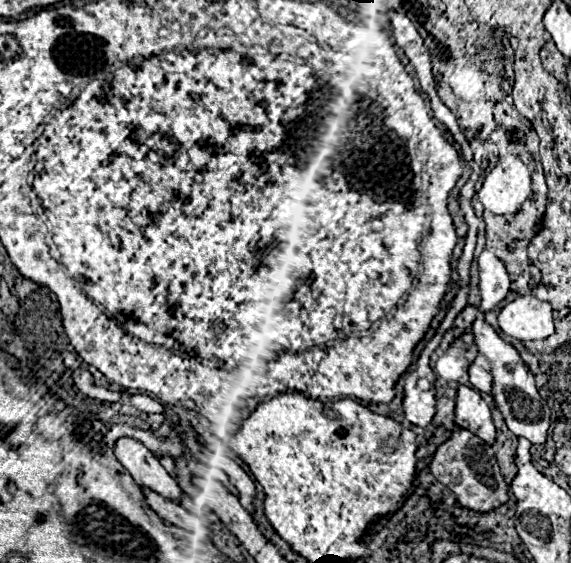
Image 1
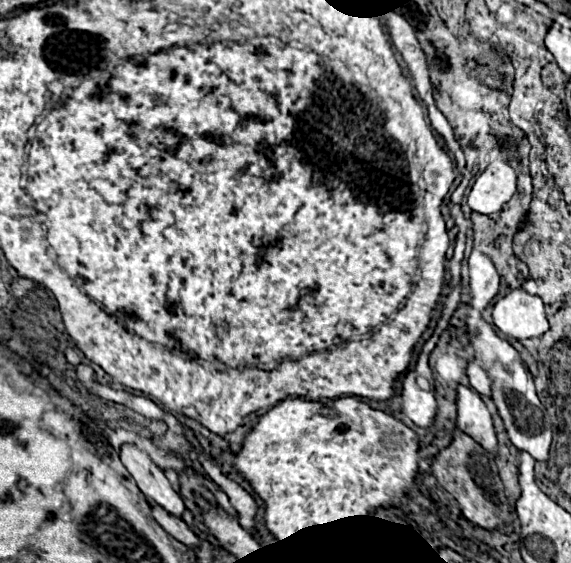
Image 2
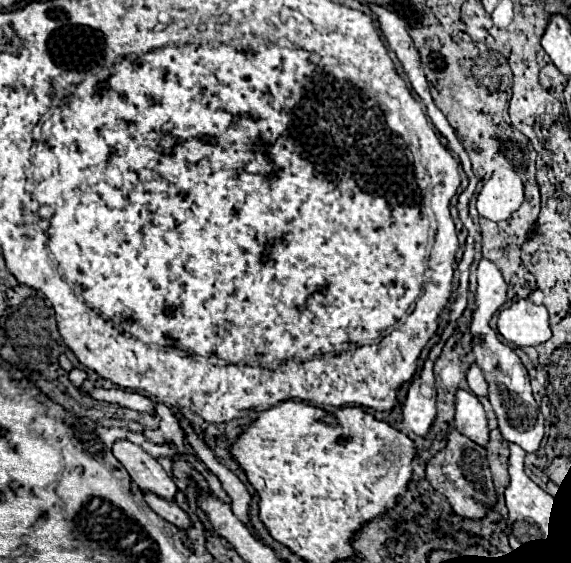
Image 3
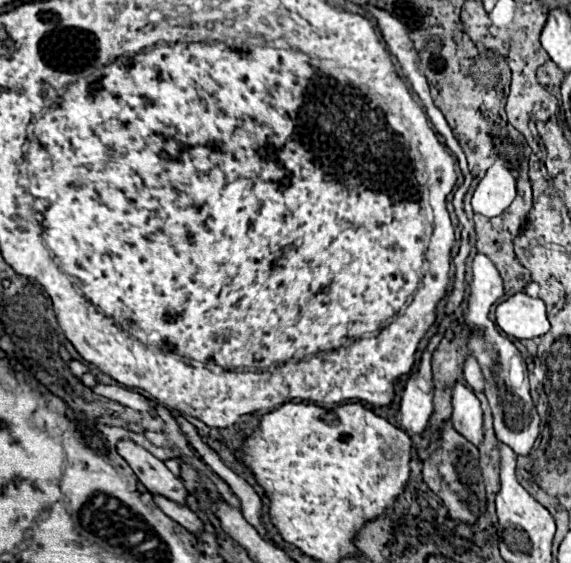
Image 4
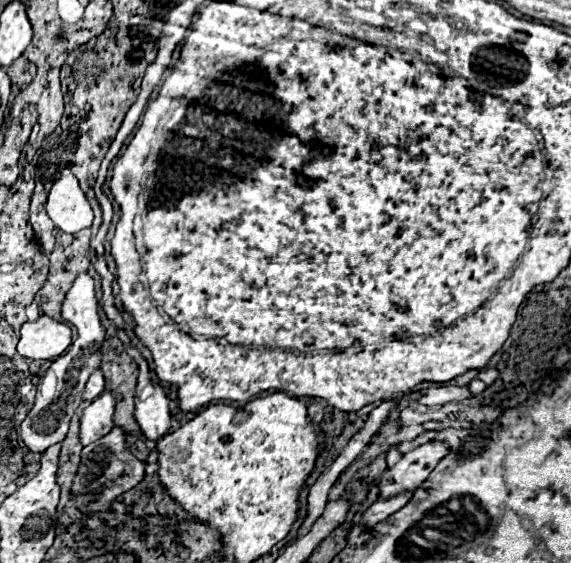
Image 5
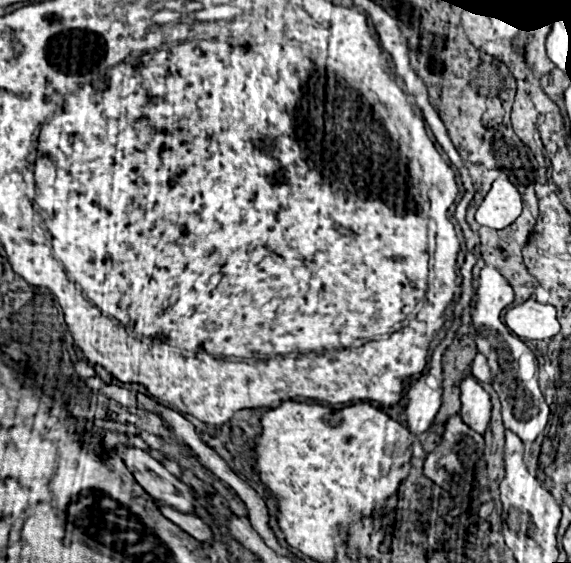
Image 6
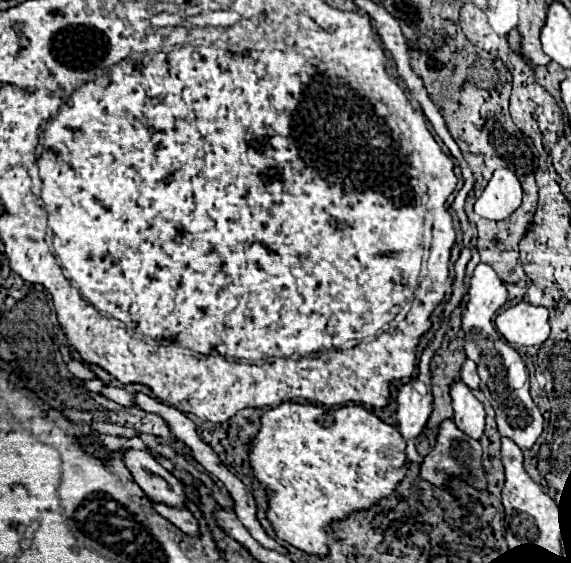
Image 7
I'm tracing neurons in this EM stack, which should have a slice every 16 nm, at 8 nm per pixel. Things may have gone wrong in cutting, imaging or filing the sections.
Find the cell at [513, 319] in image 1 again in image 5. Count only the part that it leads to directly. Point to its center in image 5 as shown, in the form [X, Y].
[43, 339]

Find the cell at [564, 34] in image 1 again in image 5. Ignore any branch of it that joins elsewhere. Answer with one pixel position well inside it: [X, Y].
[14, 35]

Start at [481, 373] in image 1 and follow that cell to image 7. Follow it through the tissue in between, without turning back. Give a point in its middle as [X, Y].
[468, 374]

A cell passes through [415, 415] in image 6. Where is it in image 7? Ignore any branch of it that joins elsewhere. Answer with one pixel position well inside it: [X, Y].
[413, 410]

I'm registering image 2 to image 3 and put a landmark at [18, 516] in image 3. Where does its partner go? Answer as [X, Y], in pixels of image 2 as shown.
[25, 516]

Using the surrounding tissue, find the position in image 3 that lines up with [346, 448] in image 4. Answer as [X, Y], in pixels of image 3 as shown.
[343, 450]

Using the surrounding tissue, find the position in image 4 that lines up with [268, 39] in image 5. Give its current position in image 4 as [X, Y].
[305, 49]

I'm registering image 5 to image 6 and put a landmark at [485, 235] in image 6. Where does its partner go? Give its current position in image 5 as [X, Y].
[85, 238]

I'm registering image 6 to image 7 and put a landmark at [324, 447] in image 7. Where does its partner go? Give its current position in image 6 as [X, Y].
[330, 448]

